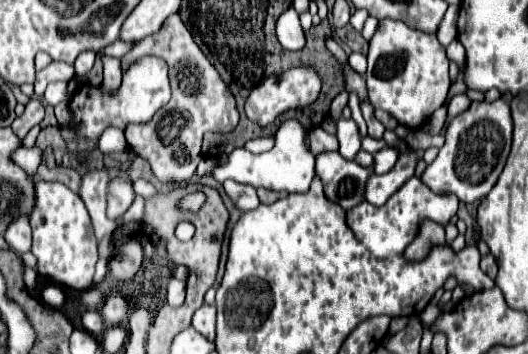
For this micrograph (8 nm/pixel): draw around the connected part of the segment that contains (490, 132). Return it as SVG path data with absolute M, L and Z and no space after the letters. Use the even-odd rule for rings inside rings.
M497 99L493 103L477 103L473 101L467 111L453 117L449 121L445 131L445 145L439 149L439 155L431 165L425 167L421 181L433 191L433 193L453 193L463 203L475 203L481 201L491 187L497 183L509 149L511 149L511 109L503 99Z

